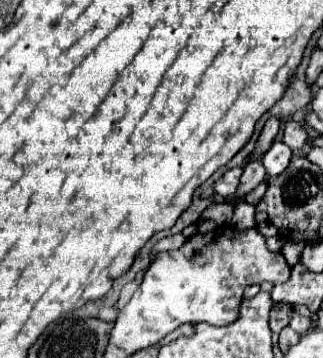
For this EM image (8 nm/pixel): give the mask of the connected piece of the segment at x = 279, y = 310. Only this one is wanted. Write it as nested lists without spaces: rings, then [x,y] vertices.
[[[284,302],[284,304],[274,304],[274,306],[272,306],[272,310],[270,310],[270,328],[272,328],[274,340],[278,338],[280,330],[282,330],[284,326],[288,326],[292,314],[294,314],[294,306],[288,304],[288,302]]]

